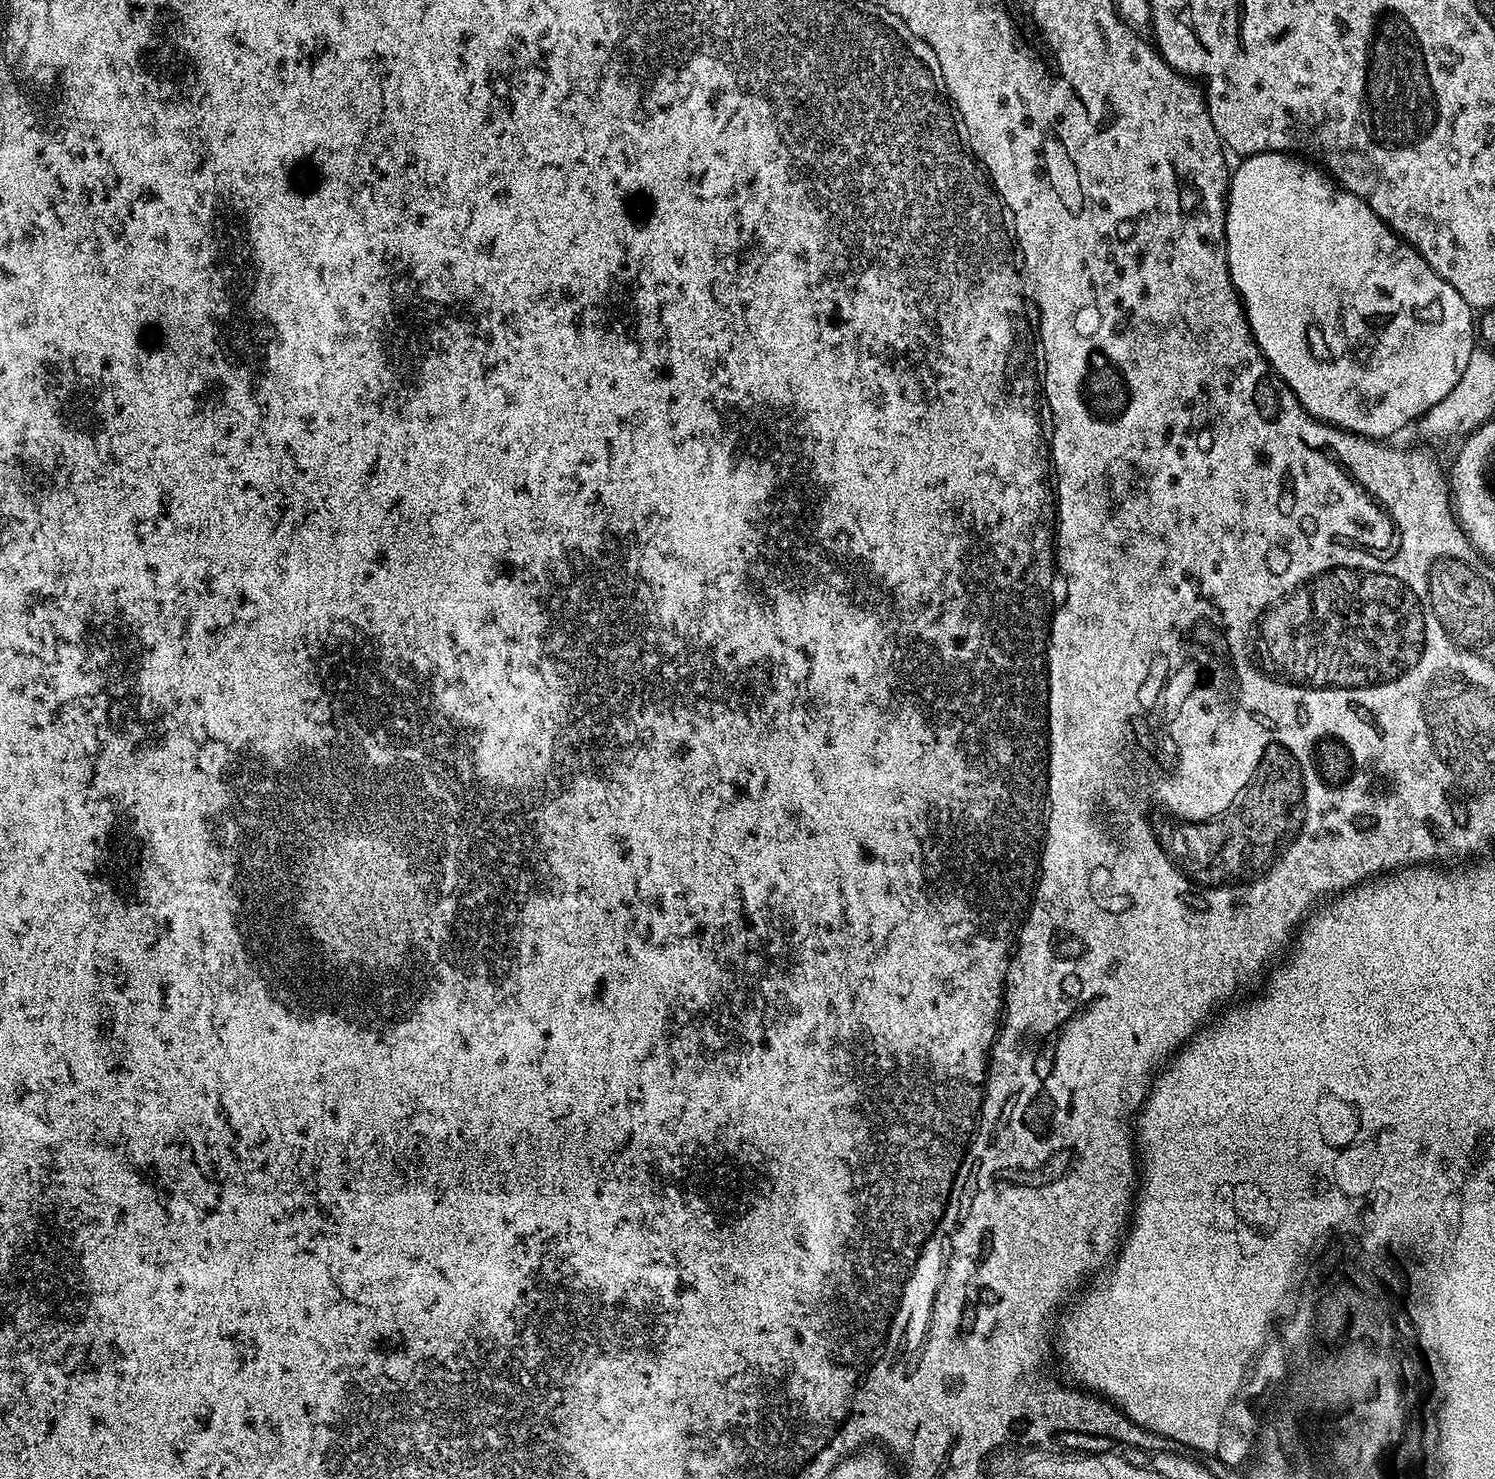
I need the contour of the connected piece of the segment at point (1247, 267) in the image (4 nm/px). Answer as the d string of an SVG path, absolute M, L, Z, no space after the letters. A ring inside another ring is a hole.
M1260 152L1257 156L1245 156L1239 161L1240 165L1235 165L1234 171L1230 176L1228 185L1228 213L1226 214L1226 254L1228 255L1228 269L1230 270L1230 278L1232 285L1236 288L1236 293L1240 296L1240 303L1244 305L1244 313L1248 319L1248 325L1252 331L1252 337L1256 340L1262 355L1268 359L1268 365L1273 368L1282 378L1282 382L1286 382L1286 386L1290 386L1290 390L1298 398L1298 402L1302 402L1302 406L1311 416L1324 421L1325 424L1335 424L1337 428L1343 428L1346 432L1354 432L1358 436L1366 436L1369 438L1385 438L1384 436L1392 436L1395 432L1400 432L1408 423L1419 421L1421 416L1427 414L1432 406L1445 398L1450 390L1454 389L1458 380L1462 376L1462 372L1466 369L1466 362L1470 359L1472 349L1477 347L1478 332L1474 327L1474 309L1466 302L1466 298L1462 298L1462 294L1458 294L1458 290L1454 290L1454 286L1450 286L1450 282L1446 282L1437 274L1431 266L1429 266L1423 258L1419 256L1415 248L1411 248L1404 240L1400 239L1382 218L1378 218L1378 214L1374 214L1374 210L1370 210L1370 206L1366 206L1366 202L1362 202L1362 198L1358 198L1353 192L1347 192L1341 188L1331 176L1325 174L1315 163L1309 162L1304 158L1297 158L1295 155L1286 152Z

